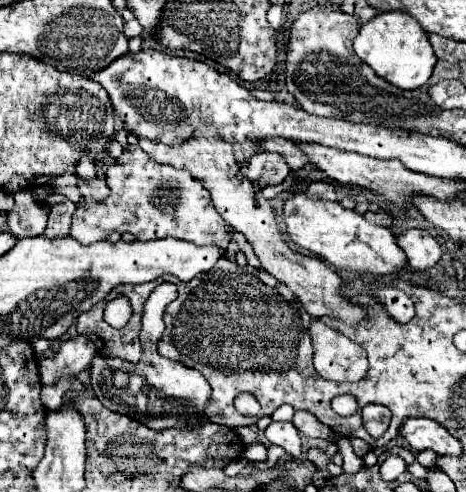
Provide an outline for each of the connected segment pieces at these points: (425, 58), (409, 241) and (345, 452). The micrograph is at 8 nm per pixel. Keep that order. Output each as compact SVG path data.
M381 12L373 20L361 26L355 42L353 42L355 54L373 68L373 72L391 82L397 88L413 90L423 86L433 72L433 66L437 62L433 48L427 40L427 32L409 16L403 12Z
M405 230L399 236L399 246L405 250L411 270L427 270L435 266L441 258L439 242L425 230Z
M339 438L337 446L339 446L339 452L341 452L341 456L343 456L343 470L345 470L345 472L355 474L355 472L359 472L359 470L365 466L363 460L353 452L353 448L351 448L351 444L349 444L347 438Z

